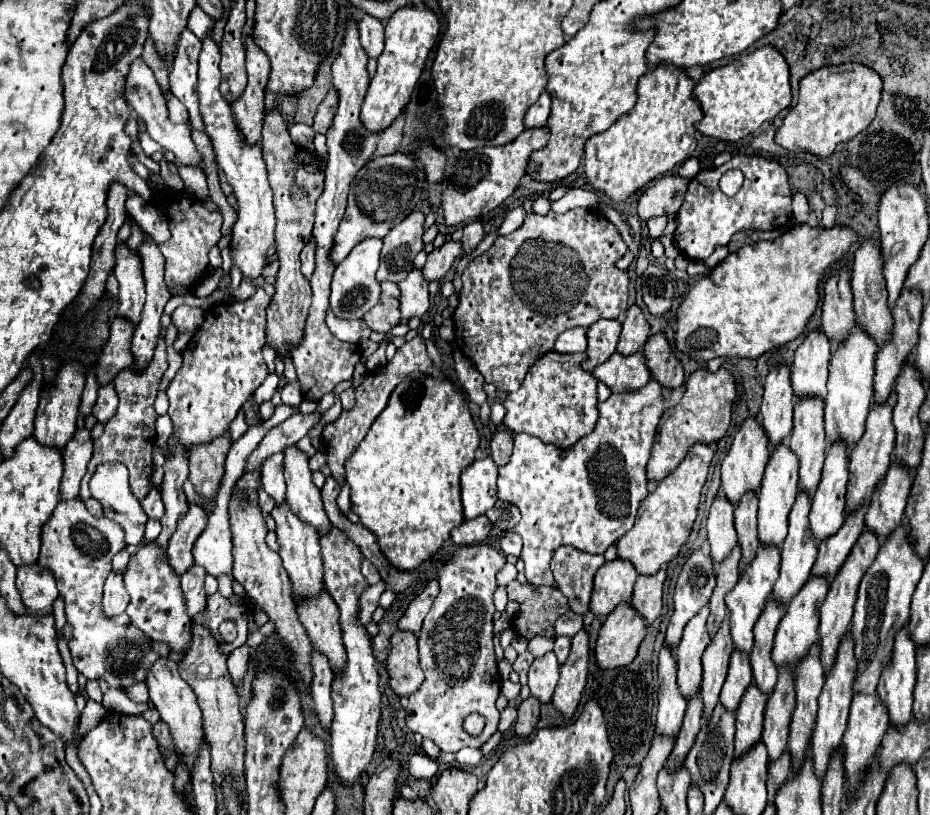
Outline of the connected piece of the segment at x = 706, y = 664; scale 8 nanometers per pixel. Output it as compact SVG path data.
M725 618L717 636L711 640L711 644L703 652L703 682L701 682L699 698L703 700L705 720L711 718L711 712L715 710L719 702L719 694L727 678L731 652L733 652L733 642L729 634L729 618Z

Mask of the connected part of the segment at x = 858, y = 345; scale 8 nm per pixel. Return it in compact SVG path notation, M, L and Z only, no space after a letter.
M855 326L853 334L835 350L829 362L829 382L827 382L829 394L825 398L827 444L845 442L849 448L853 448L859 442L859 436L863 436L867 414L873 402L875 356L877 356L877 344L859 326Z

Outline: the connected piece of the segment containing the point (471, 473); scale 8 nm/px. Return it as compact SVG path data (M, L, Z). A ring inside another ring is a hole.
M491 458L475 460L461 474L461 500L465 518L485 514L499 500L497 496L497 466Z

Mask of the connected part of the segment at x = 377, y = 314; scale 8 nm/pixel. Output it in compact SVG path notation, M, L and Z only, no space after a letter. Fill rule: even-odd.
M381 282L381 300L363 316L365 324L377 332L389 332L401 322L399 316L399 286L395 282Z

